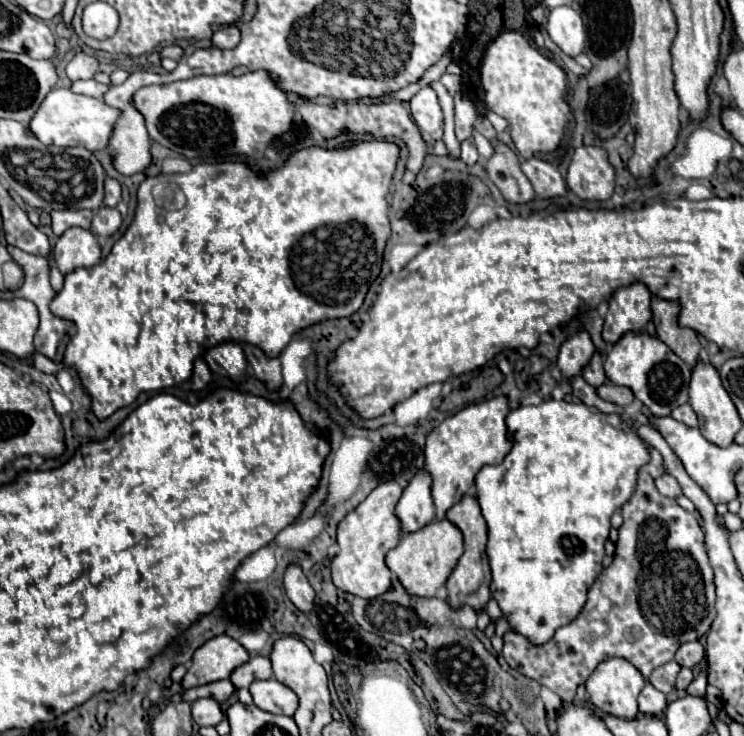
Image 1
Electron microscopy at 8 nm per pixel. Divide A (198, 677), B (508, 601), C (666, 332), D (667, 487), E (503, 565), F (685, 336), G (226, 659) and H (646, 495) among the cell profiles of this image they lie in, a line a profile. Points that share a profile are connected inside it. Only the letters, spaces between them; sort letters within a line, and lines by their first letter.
A G
B E
C F
D
H

